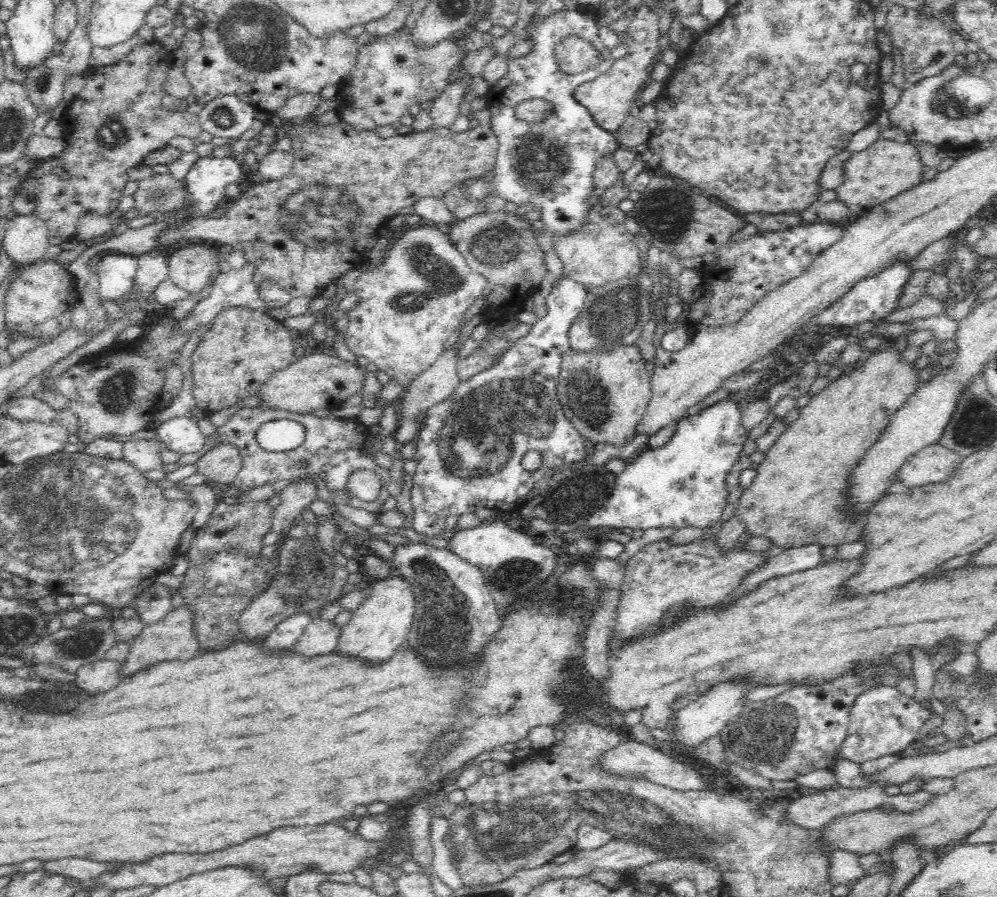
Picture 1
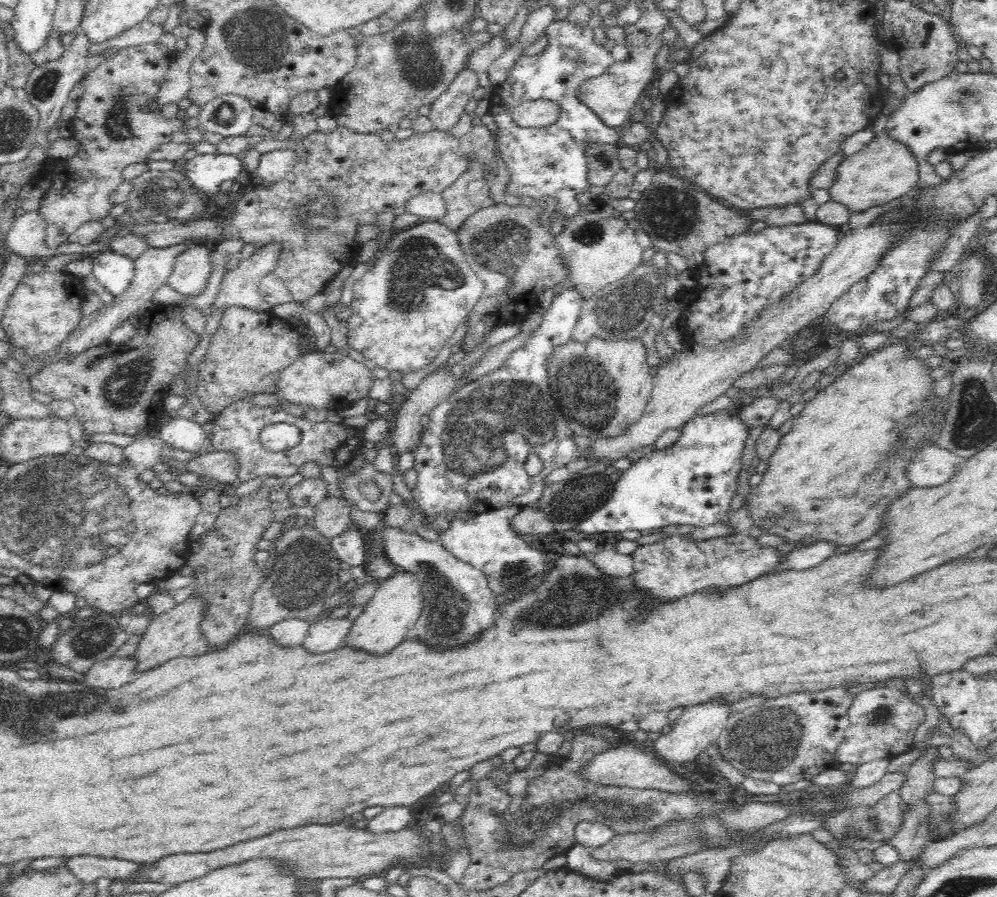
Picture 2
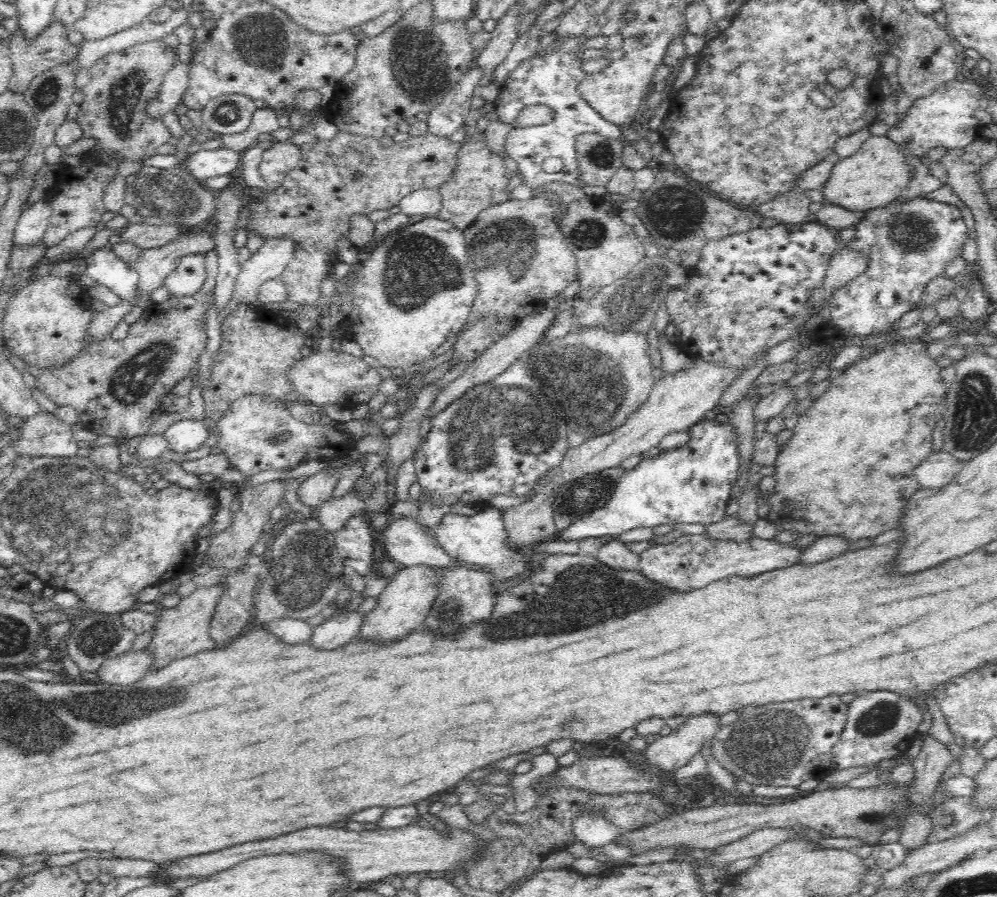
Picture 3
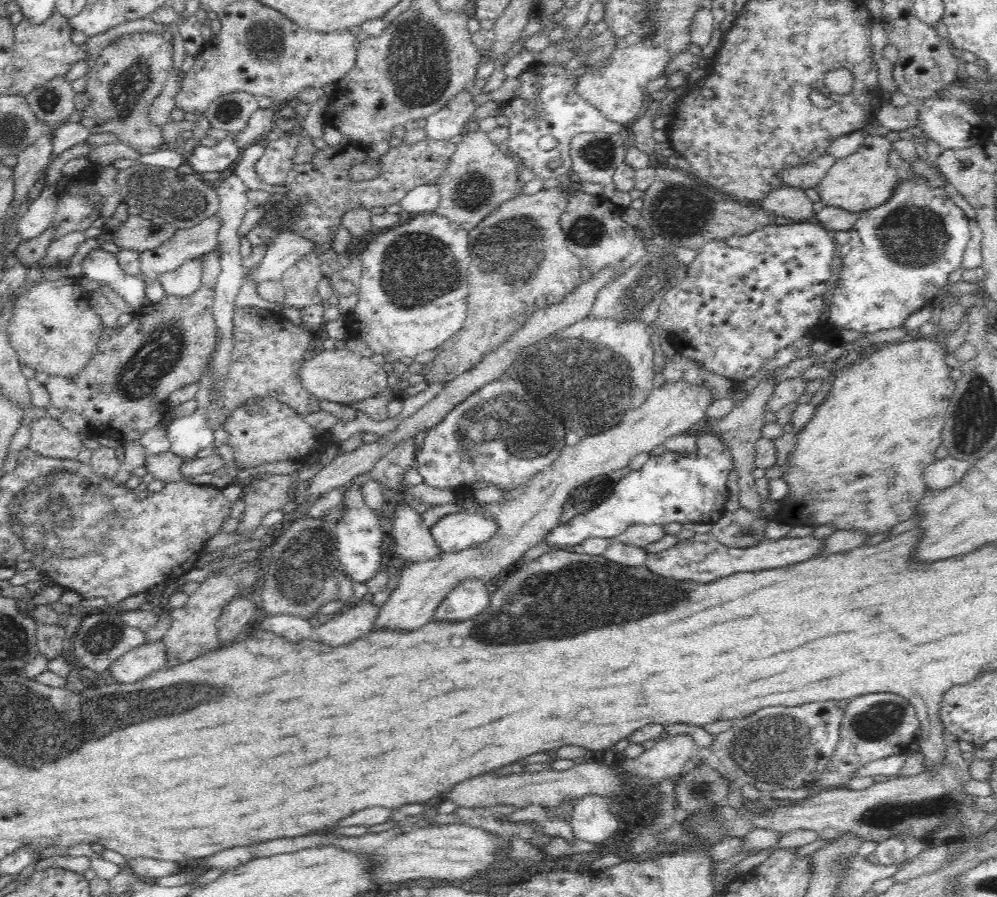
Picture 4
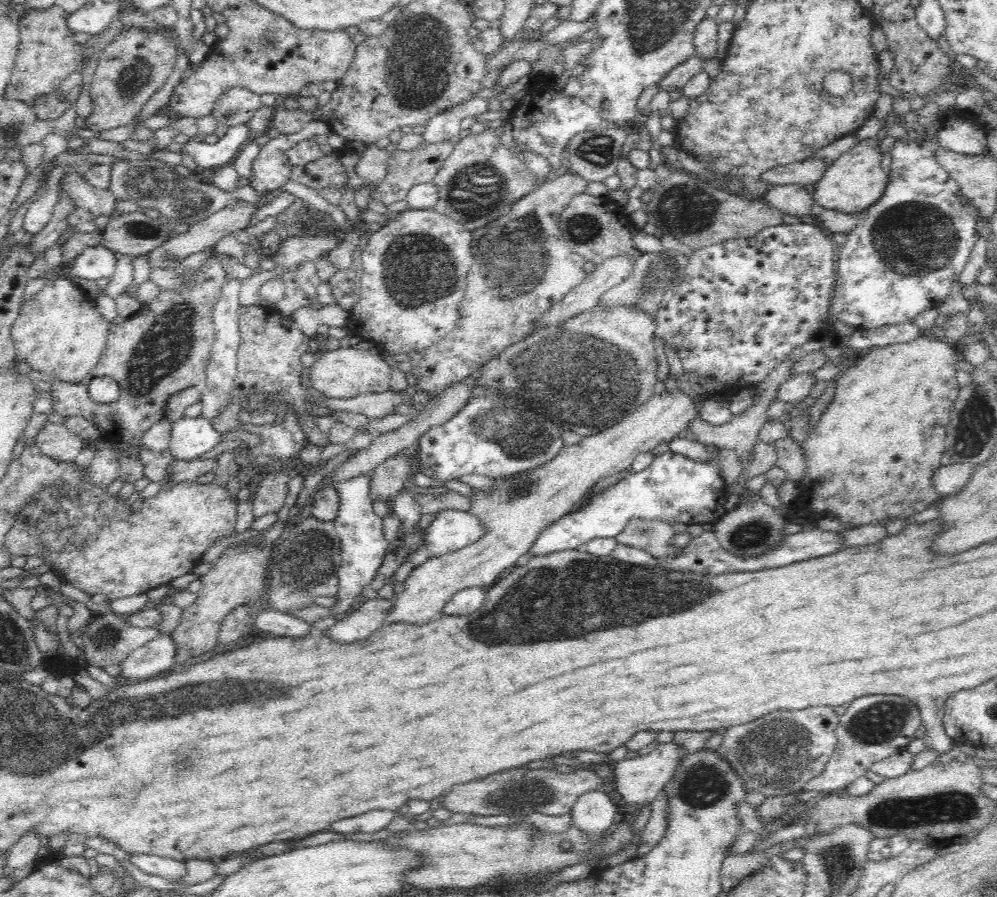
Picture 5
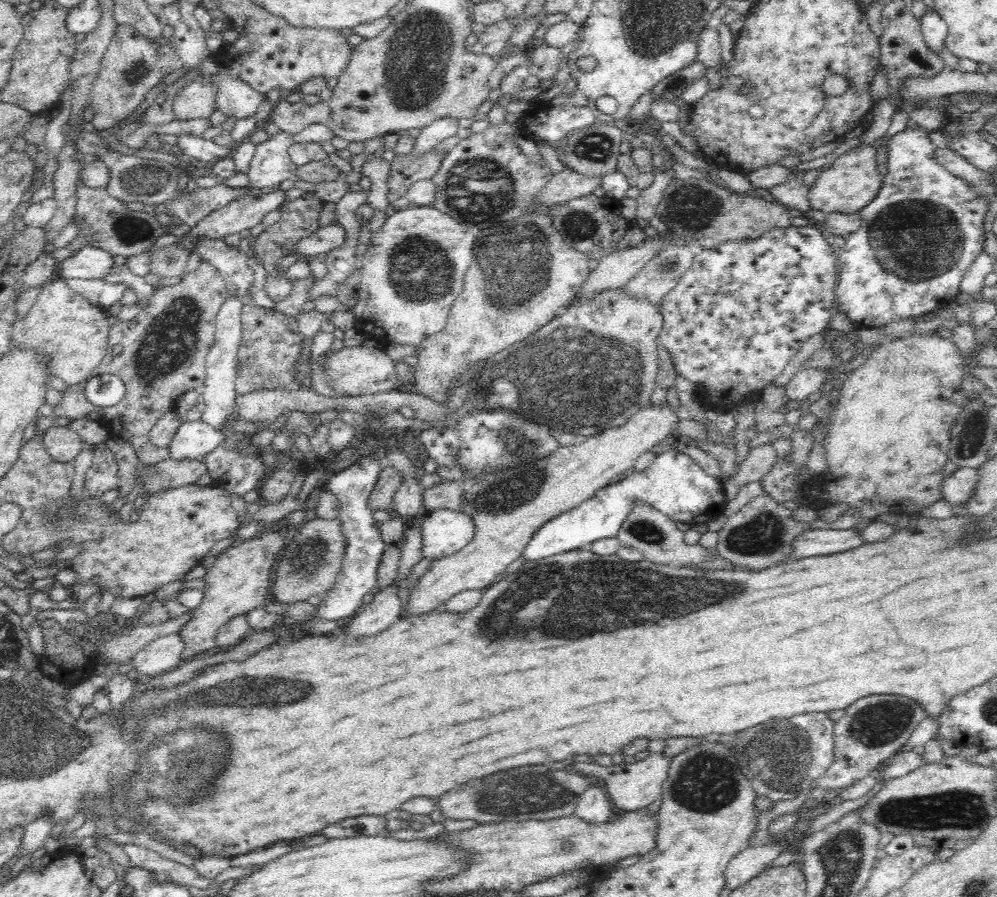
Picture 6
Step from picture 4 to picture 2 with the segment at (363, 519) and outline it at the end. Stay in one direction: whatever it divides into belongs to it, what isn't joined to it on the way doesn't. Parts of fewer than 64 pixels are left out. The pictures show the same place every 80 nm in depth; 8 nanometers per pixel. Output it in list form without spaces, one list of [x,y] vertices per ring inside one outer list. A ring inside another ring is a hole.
[[[353,525],[346,532],[331,539],[328,543],[330,549],[336,556],[350,566],[362,567],[367,559],[364,555],[364,538],[362,537],[364,530]]]

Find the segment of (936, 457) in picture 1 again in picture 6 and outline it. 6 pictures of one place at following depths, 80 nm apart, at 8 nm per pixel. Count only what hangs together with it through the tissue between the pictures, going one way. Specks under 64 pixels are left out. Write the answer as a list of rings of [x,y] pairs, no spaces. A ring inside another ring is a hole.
[[[957,467],[950,475],[944,475],[941,491],[943,498],[952,505],[972,498],[973,490],[979,481],[978,471],[972,467]]]

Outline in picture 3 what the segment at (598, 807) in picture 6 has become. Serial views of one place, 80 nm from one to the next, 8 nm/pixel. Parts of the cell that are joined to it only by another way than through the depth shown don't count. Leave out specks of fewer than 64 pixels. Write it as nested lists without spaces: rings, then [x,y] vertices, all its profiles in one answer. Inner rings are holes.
[[[587,809],[574,820],[572,832],[576,840],[592,848],[615,842],[622,830],[601,815],[592,813],[592,809]]]

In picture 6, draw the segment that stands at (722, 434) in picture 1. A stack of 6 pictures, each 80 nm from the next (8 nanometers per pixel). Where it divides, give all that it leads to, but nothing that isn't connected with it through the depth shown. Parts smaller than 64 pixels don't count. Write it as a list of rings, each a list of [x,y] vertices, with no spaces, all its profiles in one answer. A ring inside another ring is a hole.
[[[660,449],[652,466],[646,470],[635,471],[625,476],[623,480],[609,484],[593,494],[592,498],[582,502],[580,506],[546,522],[532,536],[522,552],[522,557],[526,561],[540,560],[553,554],[582,549],[601,538],[616,537],[624,520],[636,506],[636,502],[645,502],[648,506],[663,512],[674,522],[680,520],[698,525],[716,520],[723,514],[728,501],[722,482],[713,474],[706,472],[686,454],[672,449]]]

